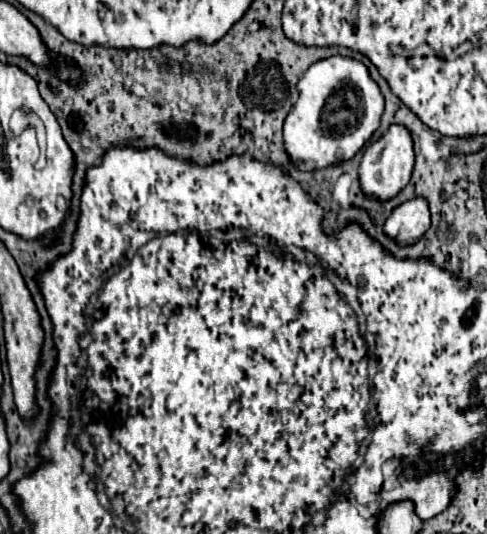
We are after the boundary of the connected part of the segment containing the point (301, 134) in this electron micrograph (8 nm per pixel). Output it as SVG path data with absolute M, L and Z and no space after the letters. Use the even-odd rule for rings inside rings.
M333 56L319 60L301 76L299 98L283 124L285 152L301 170L317 170L351 160L379 128L383 96L359 60Z

